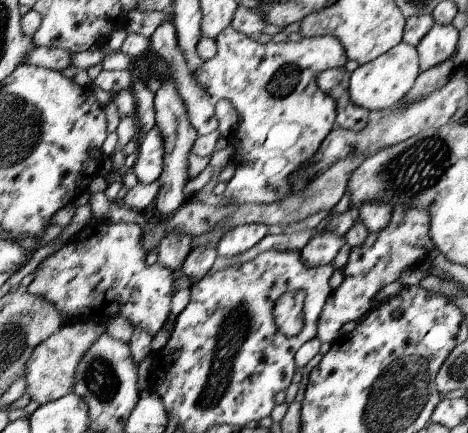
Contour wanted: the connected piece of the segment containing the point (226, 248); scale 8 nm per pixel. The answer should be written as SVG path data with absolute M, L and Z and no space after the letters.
M250 223L234 226L216 244L217 254L230 258L246 252L268 234L269 225Z

